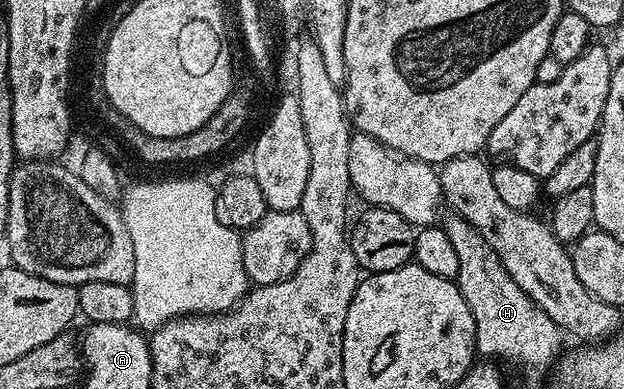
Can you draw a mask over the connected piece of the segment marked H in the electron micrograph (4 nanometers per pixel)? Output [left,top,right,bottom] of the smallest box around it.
[444,212,564,370]

